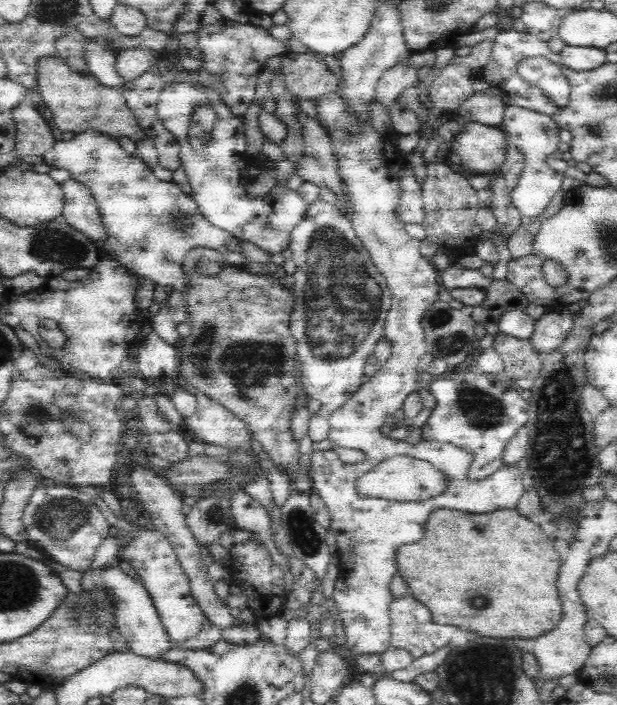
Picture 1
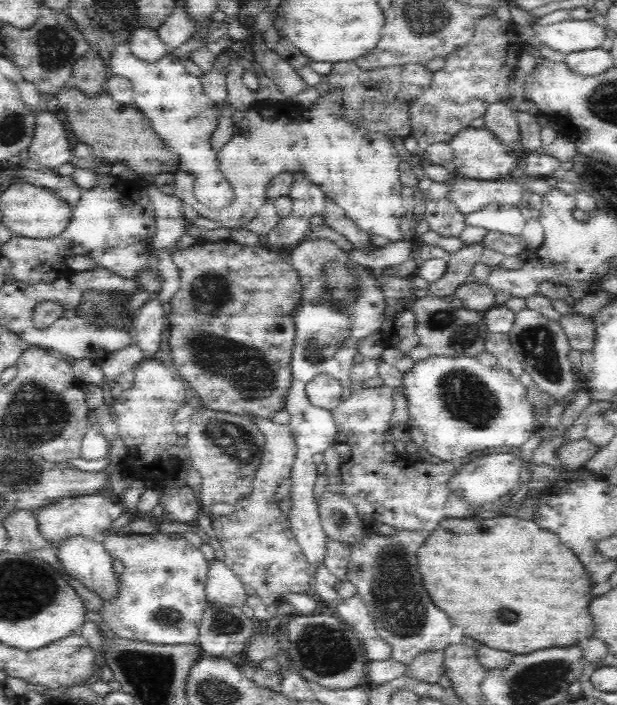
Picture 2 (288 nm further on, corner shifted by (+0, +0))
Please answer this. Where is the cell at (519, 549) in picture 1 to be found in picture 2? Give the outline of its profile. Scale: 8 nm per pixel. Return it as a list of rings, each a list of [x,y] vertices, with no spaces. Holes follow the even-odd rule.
[[[498,516],[498,518],[486,518],[486,520],[472,520],[472,518],[446,518],[442,520],[434,532],[430,532],[430,536],[424,542],[424,548],[420,548],[420,552],[416,554],[420,558],[420,576],[424,580],[426,592],[430,594],[432,602],[444,610],[448,614],[448,618],[452,620],[454,626],[460,626],[464,630],[464,636],[470,636],[478,642],[482,642],[482,646],[490,646],[496,650],[506,650],[516,654],[530,654],[542,648],[554,648],[554,646],[578,646],[582,640],[592,638],[594,632],[594,622],[588,614],[588,606],[594,600],[594,596],[590,594],[592,590],[592,582],[590,582],[590,574],[588,570],[582,566],[580,558],[560,542],[560,538],[554,532],[546,532],[542,530],[532,518],[520,518],[520,516]]]

